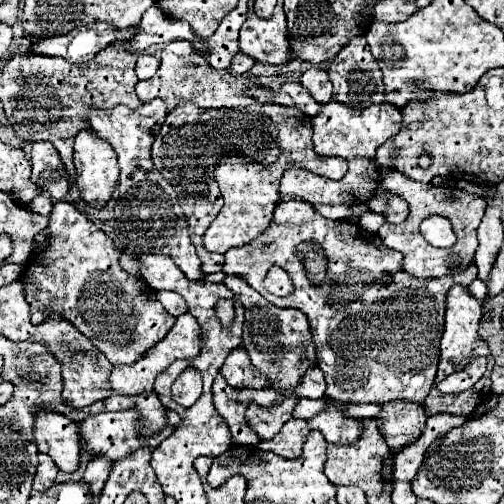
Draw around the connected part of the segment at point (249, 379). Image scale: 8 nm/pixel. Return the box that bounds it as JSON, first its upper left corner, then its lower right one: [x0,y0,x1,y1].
[219,347,263,389]

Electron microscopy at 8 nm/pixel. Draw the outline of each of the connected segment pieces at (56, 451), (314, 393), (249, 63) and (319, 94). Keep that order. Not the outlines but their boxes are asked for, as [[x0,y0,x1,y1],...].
[[35,413,81,473],[293,367,325,399],[229,53,255,75],[299,69,331,105]]

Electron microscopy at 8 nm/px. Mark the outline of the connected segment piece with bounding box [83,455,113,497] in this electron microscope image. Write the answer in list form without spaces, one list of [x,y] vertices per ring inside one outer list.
[[[99,455],[99,457],[95,457],[93,461],[89,461],[83,479],[87,481],[87,485],[91,487],[91,493],[93,493],[95,497],[101,493],[105,481],[109,479],[111,467],[113,467],[113,463],[111,463],[105,455]]]

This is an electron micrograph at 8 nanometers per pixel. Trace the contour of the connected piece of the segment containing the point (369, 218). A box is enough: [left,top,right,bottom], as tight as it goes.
[359,211,385,233]

